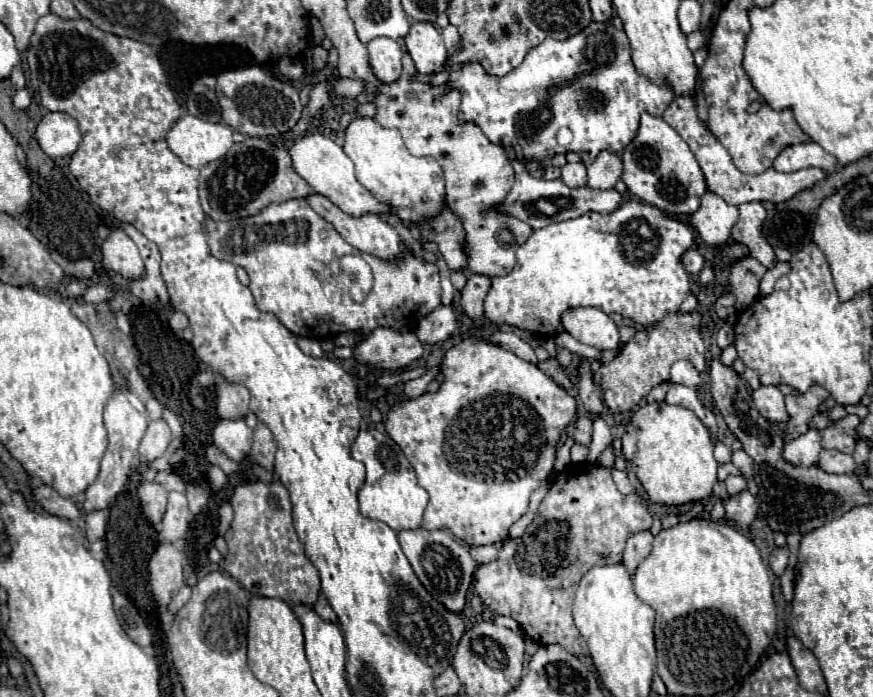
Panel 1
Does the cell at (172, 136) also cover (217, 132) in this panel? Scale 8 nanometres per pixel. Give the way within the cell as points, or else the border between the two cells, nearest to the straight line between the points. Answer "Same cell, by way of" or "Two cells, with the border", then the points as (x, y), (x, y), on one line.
Same cell, by way of (206, 126)

